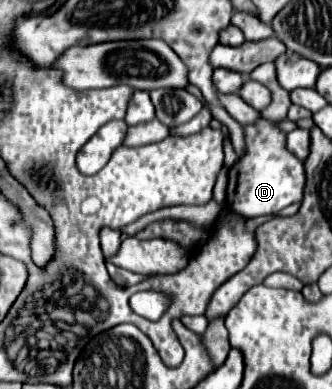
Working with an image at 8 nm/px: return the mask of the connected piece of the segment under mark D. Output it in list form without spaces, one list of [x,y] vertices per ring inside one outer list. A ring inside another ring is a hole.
[[[257,120],[257,124],[243,126],[245,136],[245,154],[229,168],[229,186],[227,186],[227,210],[241,218],[257,218],[265,214],[277,214],[291,202],[303,200],[305,186],[305,168],[285,148],[285,132],[273,128],[273,120]]]

